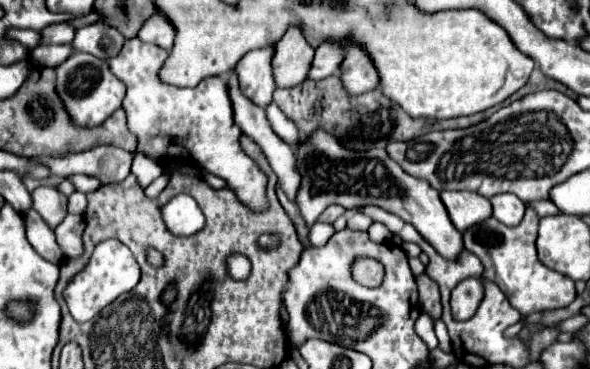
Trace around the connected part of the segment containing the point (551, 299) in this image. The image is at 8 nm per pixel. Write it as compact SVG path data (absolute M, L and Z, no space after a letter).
M526 206L526 214L522 222L514 228L498 222L496 218L484 220L462 234L464 248L474 252L484 266L483 277L494 281L508 298L508 302L522 314L534 314L544 310L566 308L574 298L574 282L564 274L546 268L536 256L536 238L538 238L538 222L540 216L532 206Z

